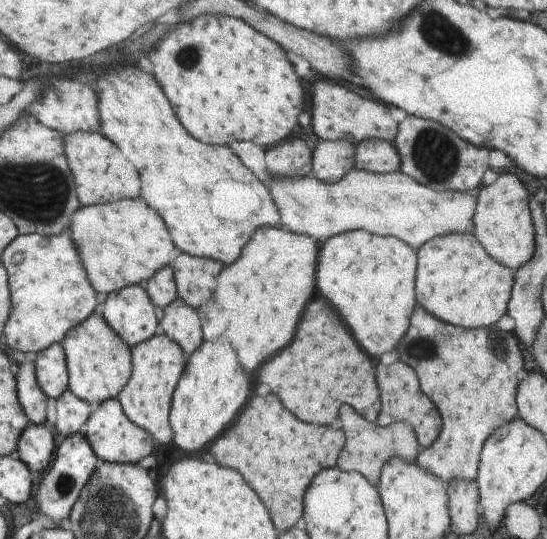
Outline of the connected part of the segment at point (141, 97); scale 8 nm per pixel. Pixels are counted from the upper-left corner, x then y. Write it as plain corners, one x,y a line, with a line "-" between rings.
125,63
104,69
105,71
99,71
101,77
97,77
94,82
97,93
100,94
100,117
105,123
105,129
101,129
101,133
105,133
104,136
115,143
123,151
124,157
136,167
141,181
140,196
164,221
177,249
227,266
241,257
241,249
249,243
257,229
282,228
270,189
243,165
229,146
203,144
189,135
152,74
143,71
141,67

